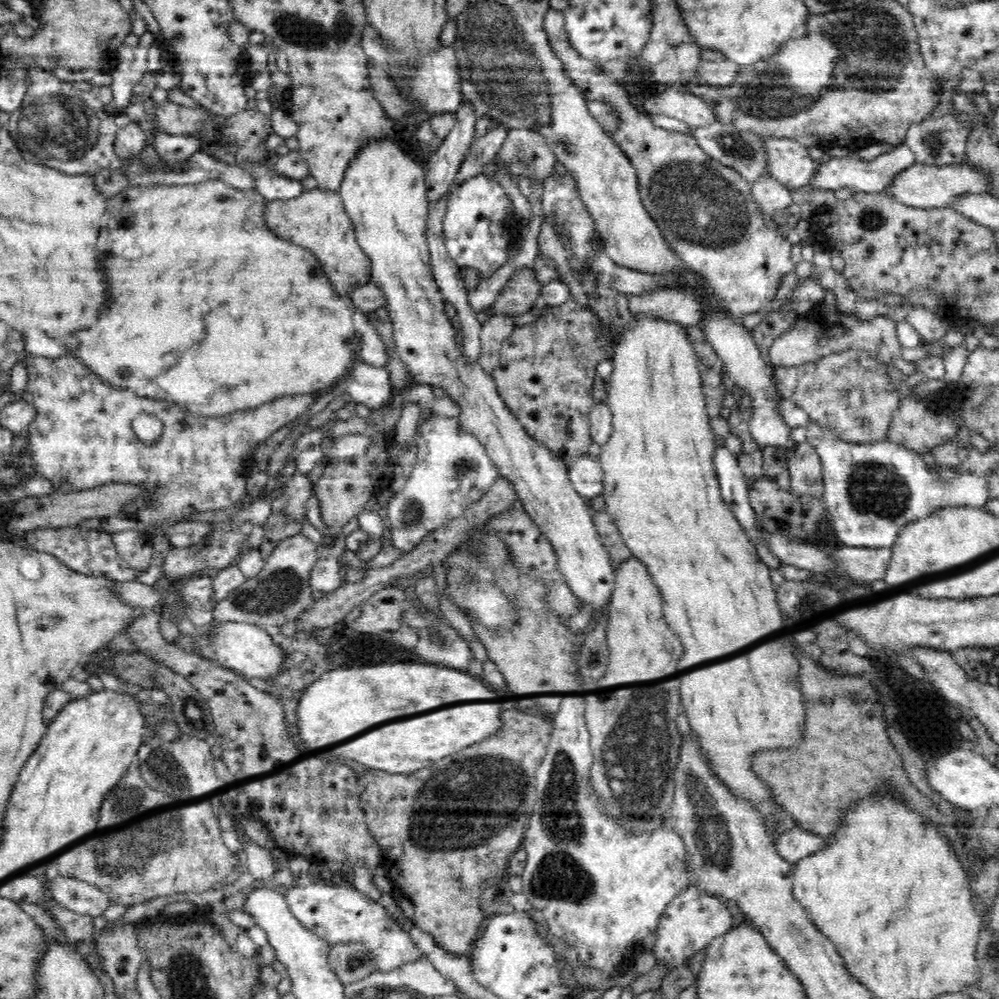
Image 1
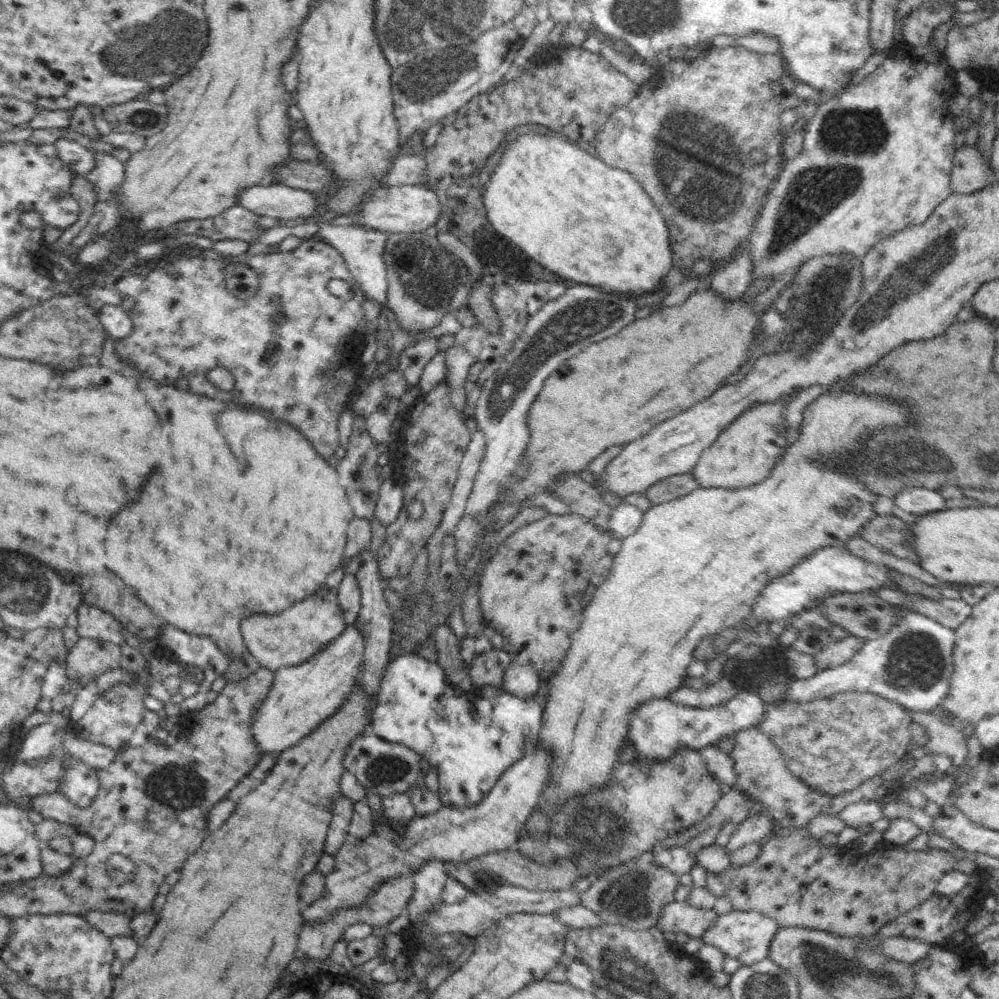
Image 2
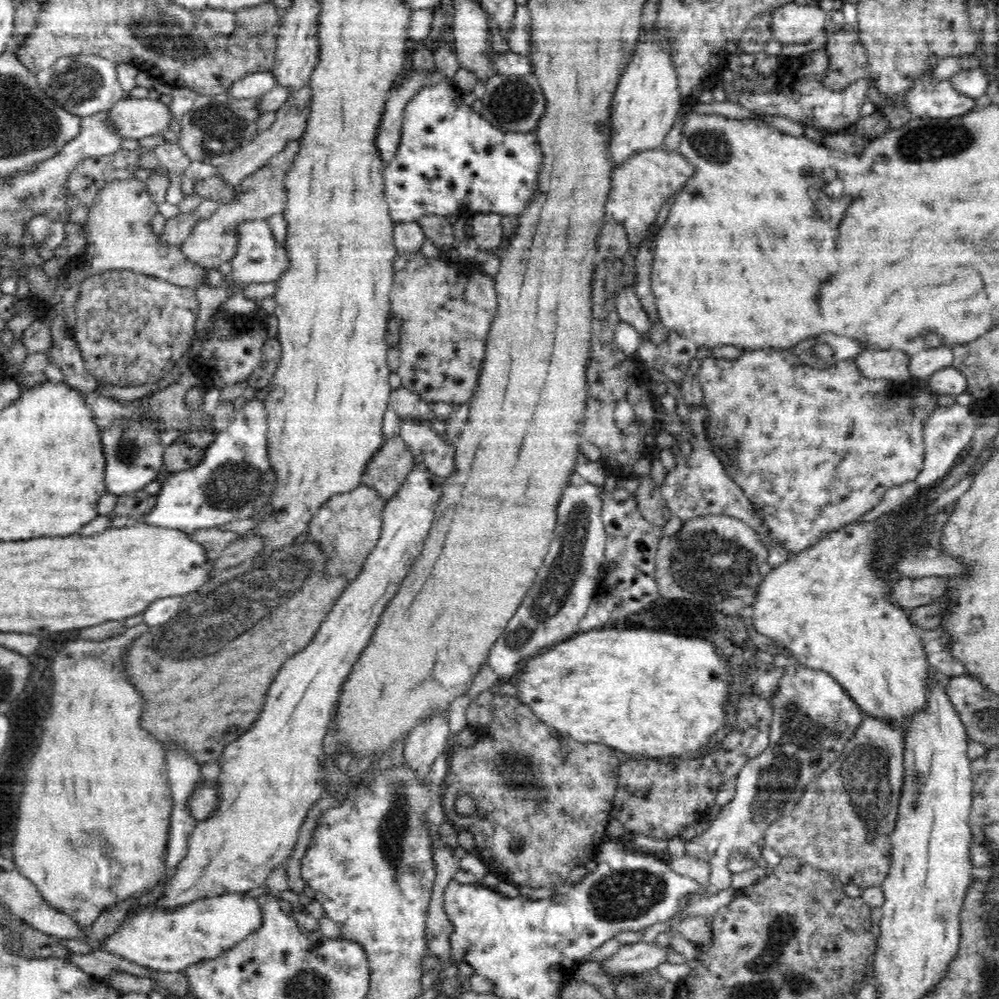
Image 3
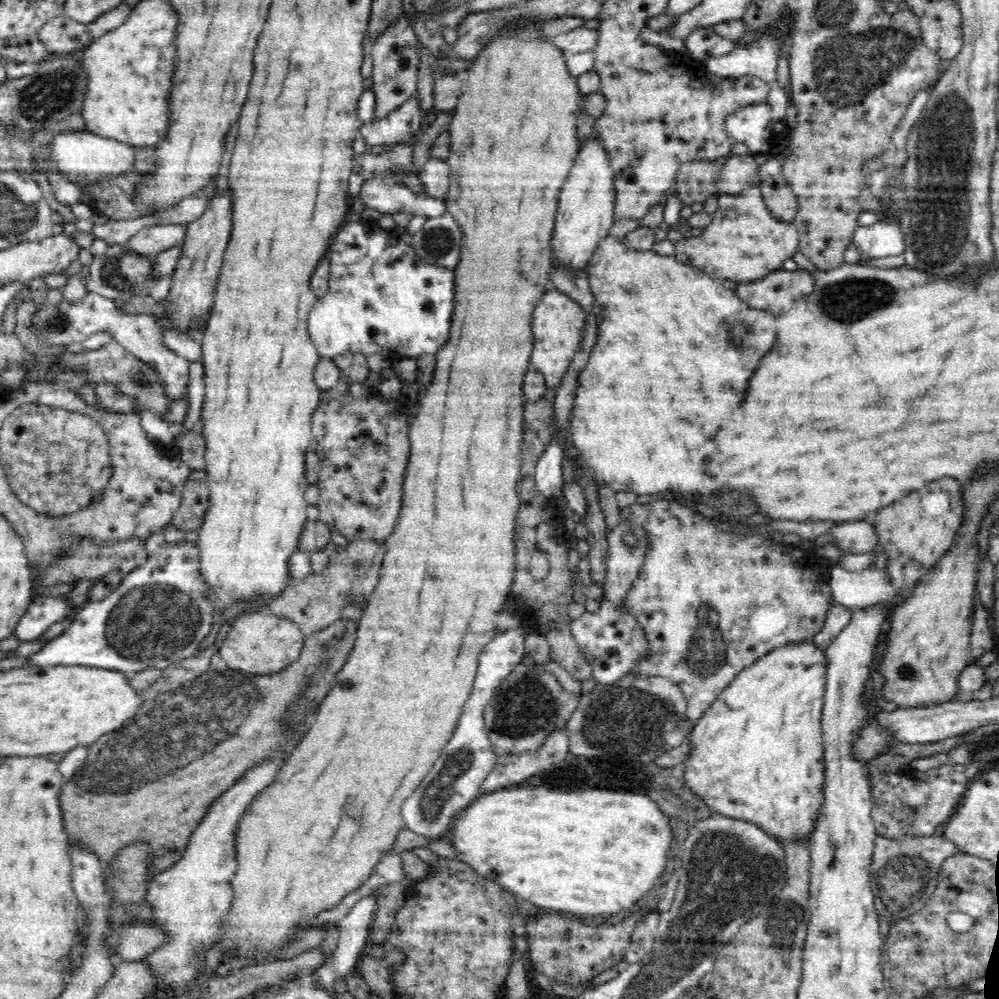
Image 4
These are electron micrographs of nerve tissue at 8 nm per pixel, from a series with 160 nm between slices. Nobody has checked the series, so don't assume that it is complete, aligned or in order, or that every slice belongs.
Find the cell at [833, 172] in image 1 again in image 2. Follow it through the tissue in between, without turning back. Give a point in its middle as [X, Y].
[744, 935]

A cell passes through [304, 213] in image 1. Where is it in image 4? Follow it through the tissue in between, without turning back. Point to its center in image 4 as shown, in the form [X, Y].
[559, 323]

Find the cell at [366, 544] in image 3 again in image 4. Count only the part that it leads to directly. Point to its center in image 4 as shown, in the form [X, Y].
[257, 644]

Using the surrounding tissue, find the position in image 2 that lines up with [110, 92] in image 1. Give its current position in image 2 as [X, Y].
[47, 638]

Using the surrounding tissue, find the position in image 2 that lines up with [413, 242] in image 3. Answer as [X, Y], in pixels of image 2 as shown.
[524, 685]

